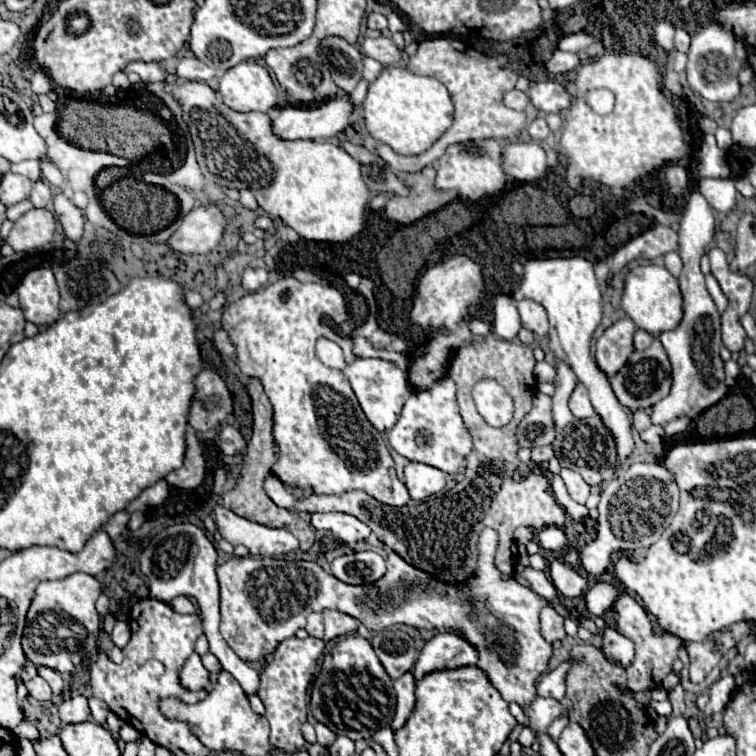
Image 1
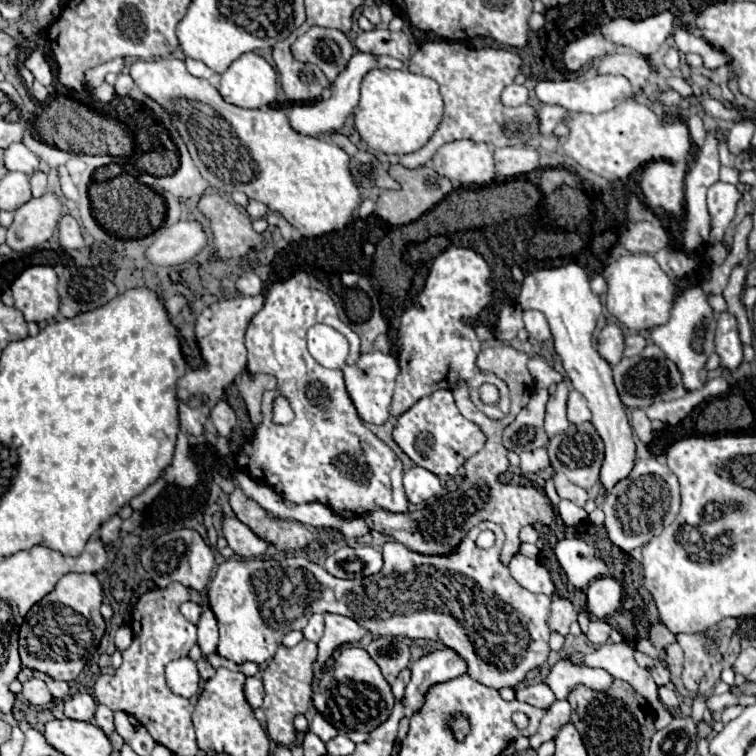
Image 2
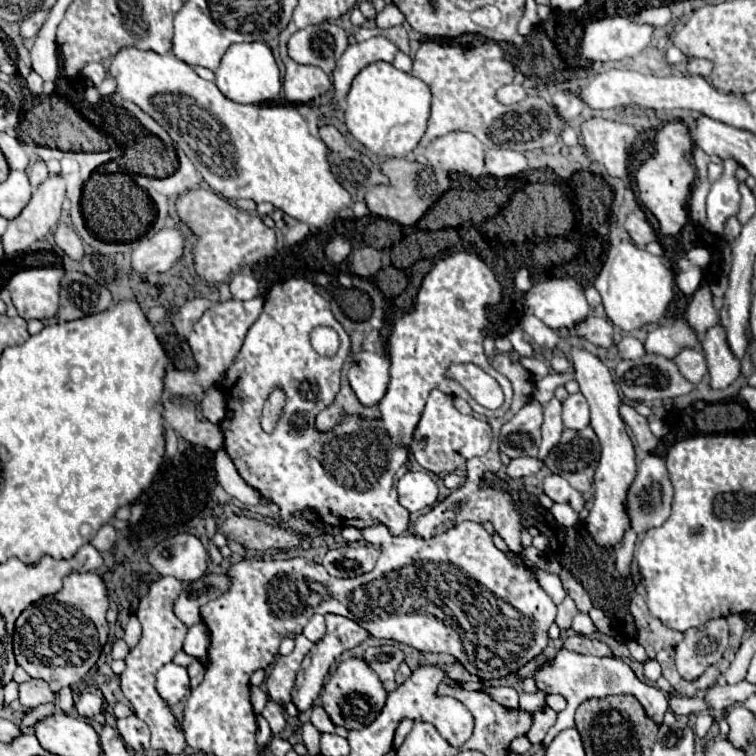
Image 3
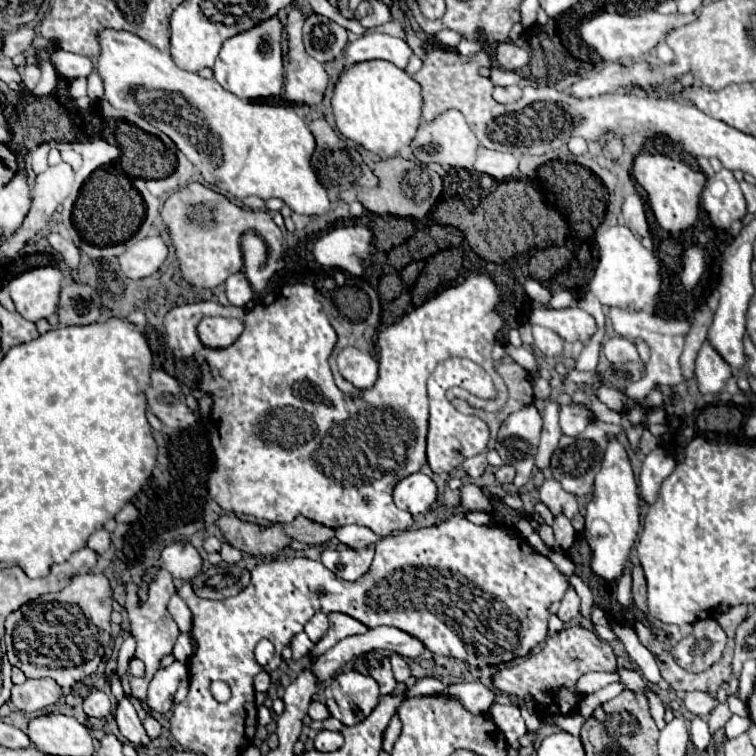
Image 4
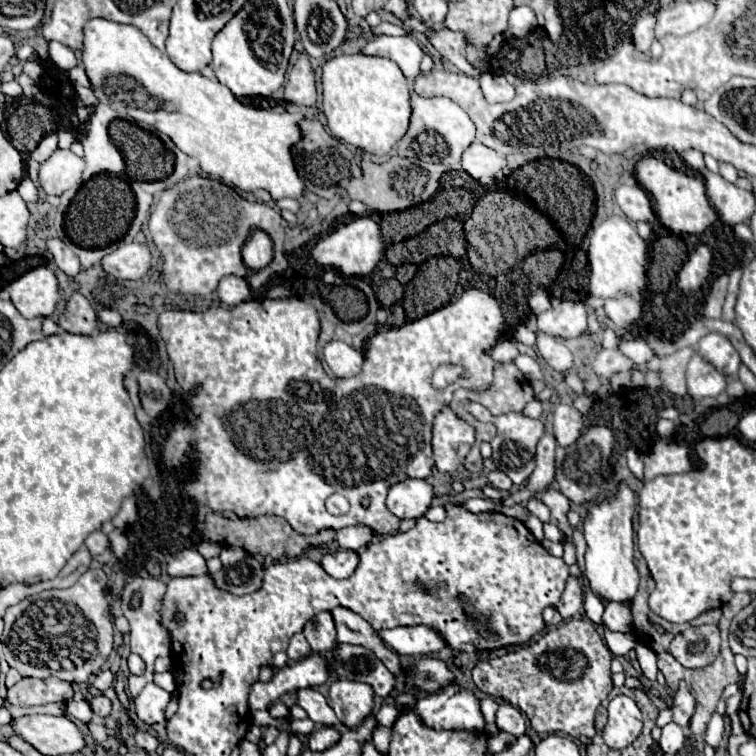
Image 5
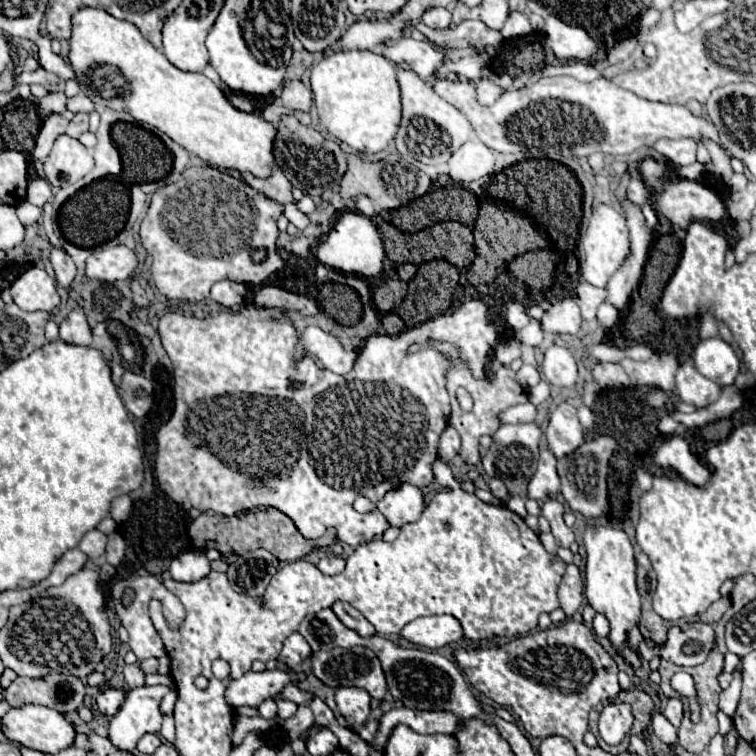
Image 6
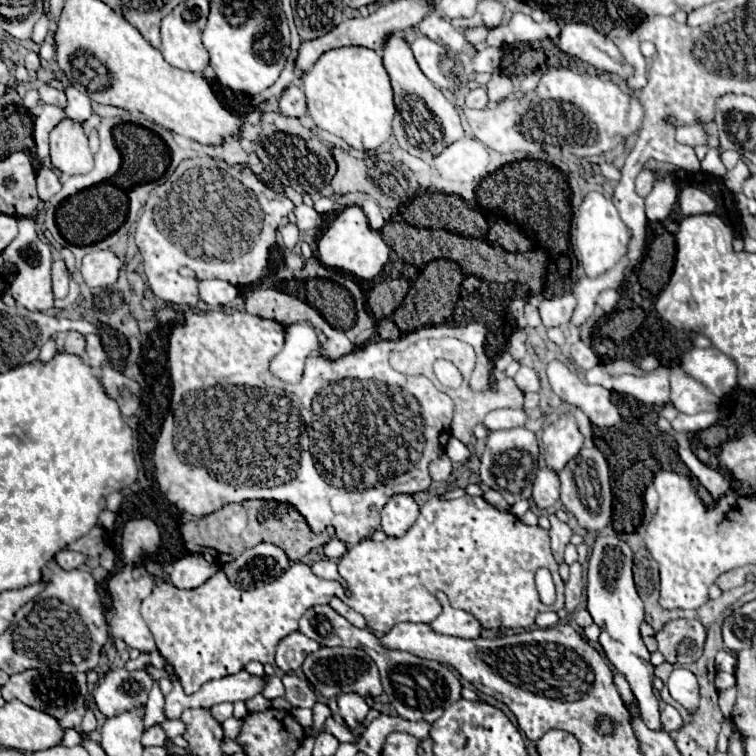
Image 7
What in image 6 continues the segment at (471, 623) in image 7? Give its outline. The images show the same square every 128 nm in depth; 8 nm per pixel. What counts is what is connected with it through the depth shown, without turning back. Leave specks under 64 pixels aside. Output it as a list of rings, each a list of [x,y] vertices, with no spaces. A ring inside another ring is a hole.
[[[428,616],[416,618],[400,630],[400,638],[426,650],[438,650],[442,646],[462,640],[460,622],[454,616]]]

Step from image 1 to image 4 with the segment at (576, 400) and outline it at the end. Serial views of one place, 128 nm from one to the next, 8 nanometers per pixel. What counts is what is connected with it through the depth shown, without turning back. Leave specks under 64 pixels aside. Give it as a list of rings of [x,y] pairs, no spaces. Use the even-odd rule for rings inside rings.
[[[578,404],[560,406],[560,428],[566,436],[580,434],[592,422],[592,418],[594,418],[592,412],[584,406]]]

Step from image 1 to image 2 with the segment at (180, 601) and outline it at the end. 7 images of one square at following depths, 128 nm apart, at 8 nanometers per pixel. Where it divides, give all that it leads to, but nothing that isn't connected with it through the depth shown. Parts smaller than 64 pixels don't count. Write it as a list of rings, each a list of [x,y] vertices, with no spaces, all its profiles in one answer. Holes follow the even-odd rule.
[[[184,602],[184,604],[180,604],[180,612],[190,620],[190,622],[198,622],[198,618],[200,618],[200,614],[202,614],[202,606],[198,606],[198,604],[194,604],[194,602]]]

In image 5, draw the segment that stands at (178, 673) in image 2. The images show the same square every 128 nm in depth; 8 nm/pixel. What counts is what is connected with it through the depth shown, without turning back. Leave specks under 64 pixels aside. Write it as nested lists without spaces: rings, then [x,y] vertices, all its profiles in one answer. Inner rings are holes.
[[[150,682],[150,684],[146,684],[146,688],[134,700],[136,716],[146,724],[162,722],[168,702],[170,702],[170,694],[164,688]]]

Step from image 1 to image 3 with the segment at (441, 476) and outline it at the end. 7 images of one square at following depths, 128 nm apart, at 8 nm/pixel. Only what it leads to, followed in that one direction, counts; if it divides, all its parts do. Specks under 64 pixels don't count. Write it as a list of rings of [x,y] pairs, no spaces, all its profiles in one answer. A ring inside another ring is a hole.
[[[406,472],[398,480],[400,504],[410,512],[420,512],[434,506],[438,496],[438,486],[426,472]]]

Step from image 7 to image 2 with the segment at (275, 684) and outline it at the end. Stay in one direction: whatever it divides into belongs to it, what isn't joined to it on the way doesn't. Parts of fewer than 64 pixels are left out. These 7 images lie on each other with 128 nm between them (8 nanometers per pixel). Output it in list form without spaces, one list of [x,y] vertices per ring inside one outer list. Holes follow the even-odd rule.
[[[320,714],[314,716],[314,720],[312,720],[312,724],[310,724],[310,730],[312,730],[322,742],[328,742],[328,740],[332,740],[332,738],[338,734],[338,730],[336,730],[332,724],[328,724]]]

